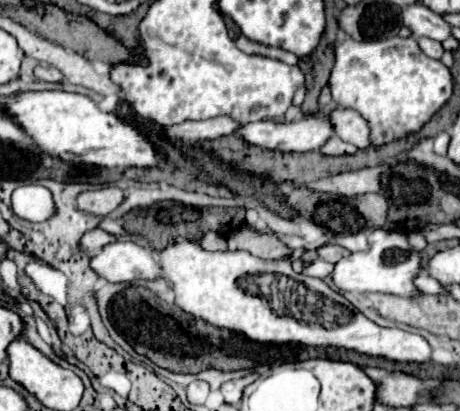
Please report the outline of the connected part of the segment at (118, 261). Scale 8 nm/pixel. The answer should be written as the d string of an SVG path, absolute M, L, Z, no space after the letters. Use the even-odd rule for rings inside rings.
M116 241L104 247L90 261L92 269L112 283L134 283L140 279L156 281L162 277L160 259L142 245L132 241Z

